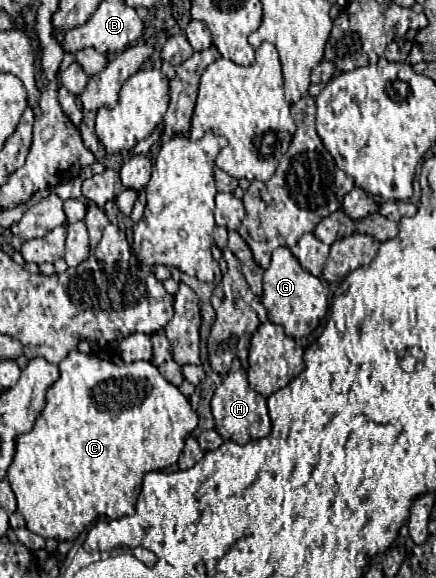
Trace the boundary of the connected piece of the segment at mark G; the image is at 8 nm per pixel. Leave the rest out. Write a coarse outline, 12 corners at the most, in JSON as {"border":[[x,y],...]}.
{"border":[[277,247],[261,303],[289,337],[329,309],[329,287]]}

